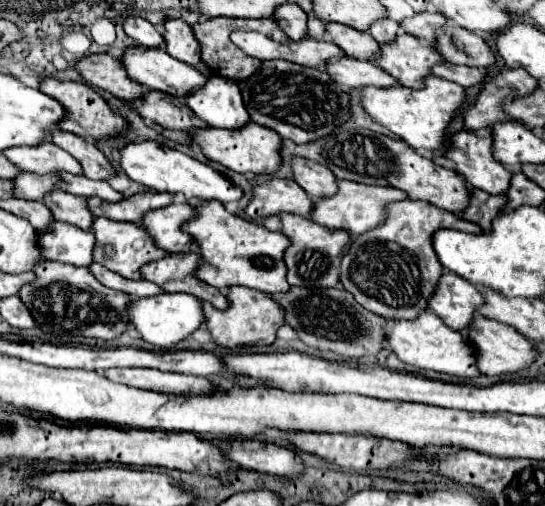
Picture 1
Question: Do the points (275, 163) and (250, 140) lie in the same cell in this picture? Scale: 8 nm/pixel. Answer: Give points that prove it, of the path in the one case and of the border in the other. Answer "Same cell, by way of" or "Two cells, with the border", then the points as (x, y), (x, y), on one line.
Same cell, by way of (264, 148)

